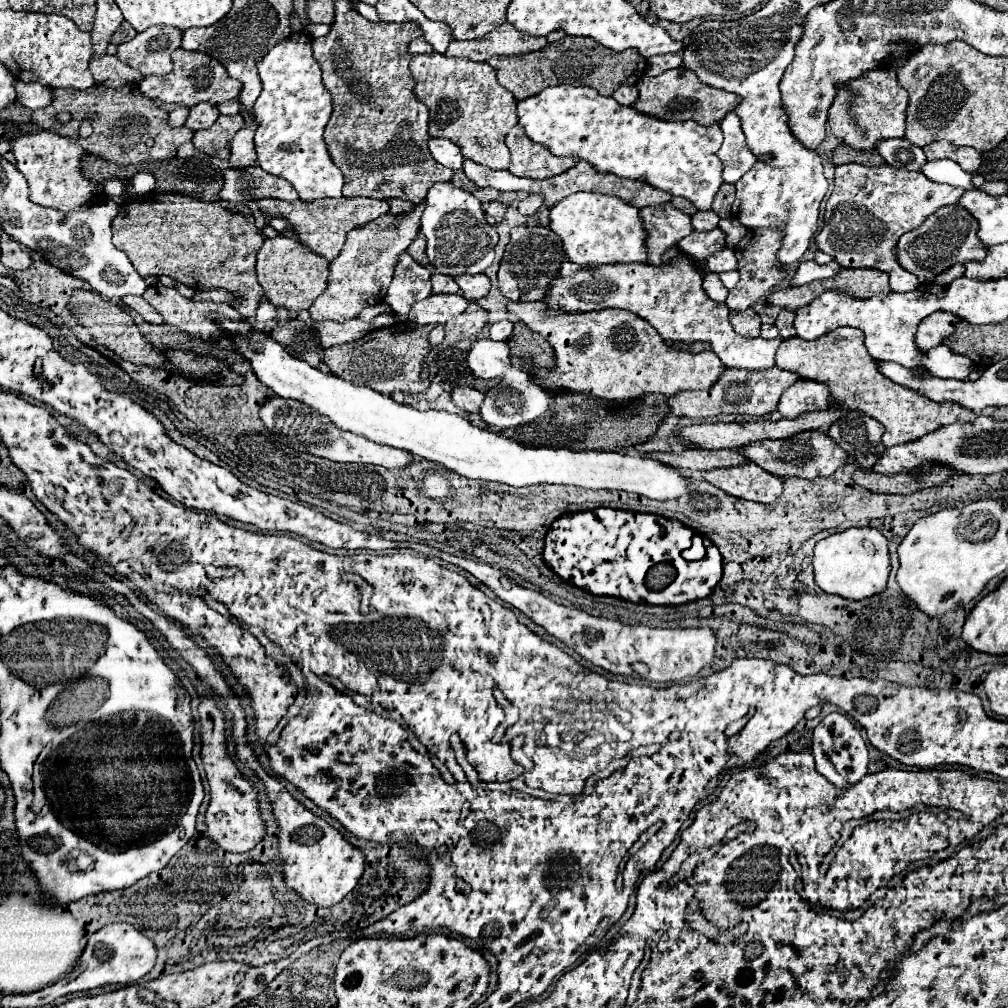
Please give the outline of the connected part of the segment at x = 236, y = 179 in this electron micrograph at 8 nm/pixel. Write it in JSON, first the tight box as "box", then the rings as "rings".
{"box":[220,166,298,210],"rings":[[[260,166],[240,168],[240,170],[226,168],[224,188],[220,192],[220,198],[228,202],[230,210],[238,204],[256,202],[260,198],[280,198],[288,202],[298,200],[296,190],[292,188],[290,182],[264,172]]]}

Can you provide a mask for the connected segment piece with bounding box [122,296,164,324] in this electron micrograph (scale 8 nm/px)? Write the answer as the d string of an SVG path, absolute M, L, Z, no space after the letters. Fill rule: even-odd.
M124 296L122 302L124 302L128 308L136 310L136 312L138 312L146 322L150 322L150 324L162 324L162 322L164 322L162 316L160 316L142 296Z

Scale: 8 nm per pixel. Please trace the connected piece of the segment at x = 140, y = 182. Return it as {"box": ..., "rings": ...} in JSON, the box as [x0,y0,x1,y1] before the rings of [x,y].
{"box":[132,172,154,194],"rings":[[[136,172],[132,176],[132,188],[136,194],[146,194],[154,190],[154,176],[150,172]]]}

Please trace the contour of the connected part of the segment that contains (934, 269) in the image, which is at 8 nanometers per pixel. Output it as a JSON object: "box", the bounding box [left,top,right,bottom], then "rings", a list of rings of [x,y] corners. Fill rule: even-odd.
{"box":[896,206,988,284],"rings":[[[960,206],[940,208],[940,212],[928,216],[928,220],[920,224],[920,228],[914,228],[912,232],[900,236],[900,244],[896,244],[896,256],[900,260],[900,266],[918,276],[920,284],[930,284],[938,272],[944,272],[956,262],[966,264],[972,260],[984,260],[986,254],[988,248],[978,238],[976,218],[972,218],[972,214]]]}

